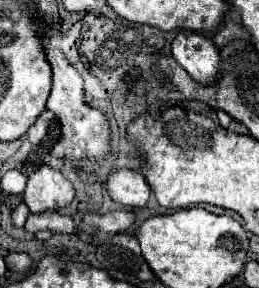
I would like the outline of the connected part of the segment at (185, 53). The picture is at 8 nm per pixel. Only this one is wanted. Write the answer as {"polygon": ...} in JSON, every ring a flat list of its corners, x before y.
{"polygon":[[179,32,171,44,171,52,193,80,207,84,217,78,219,50,213,40,195,32]]}

